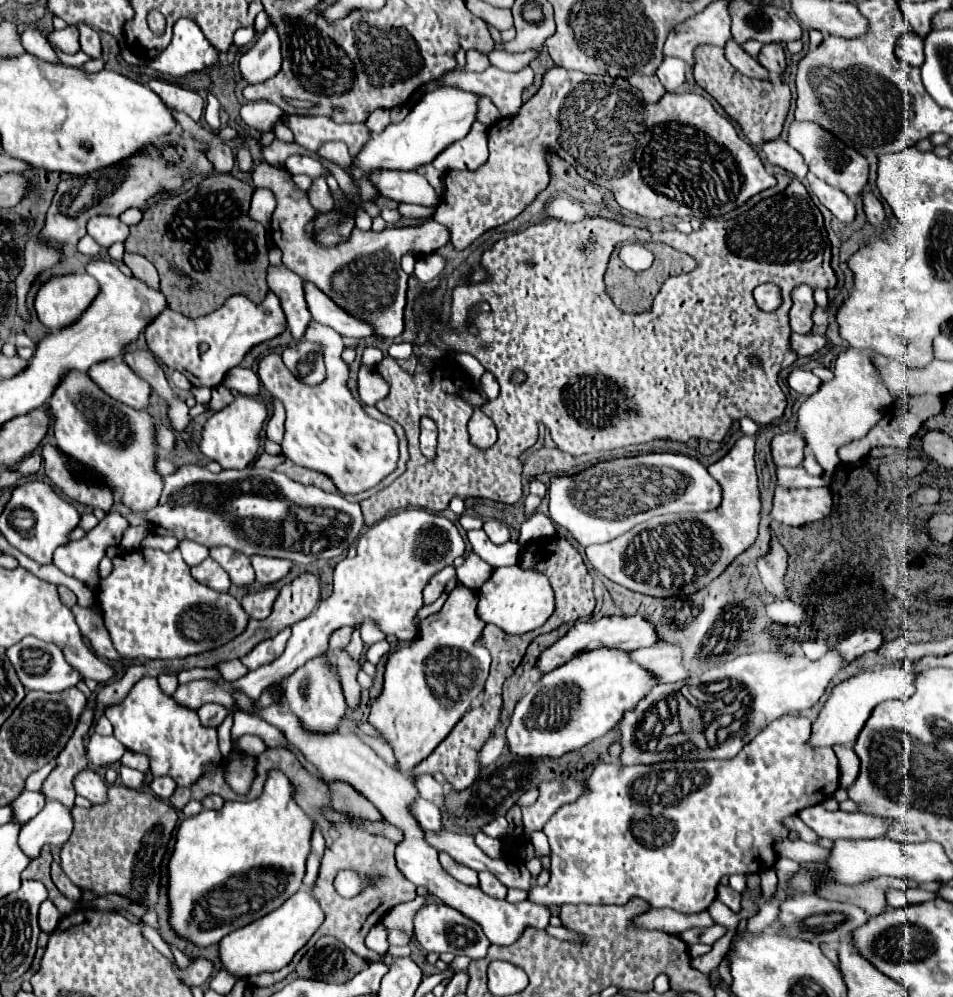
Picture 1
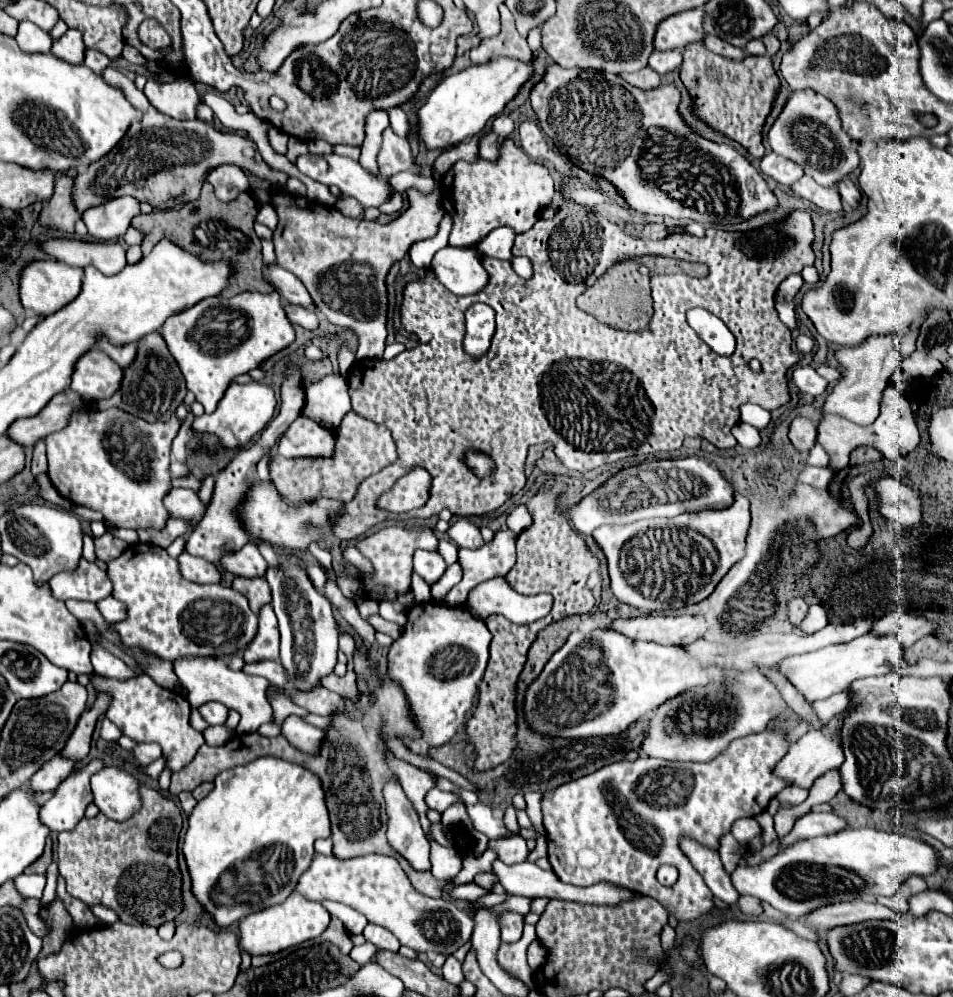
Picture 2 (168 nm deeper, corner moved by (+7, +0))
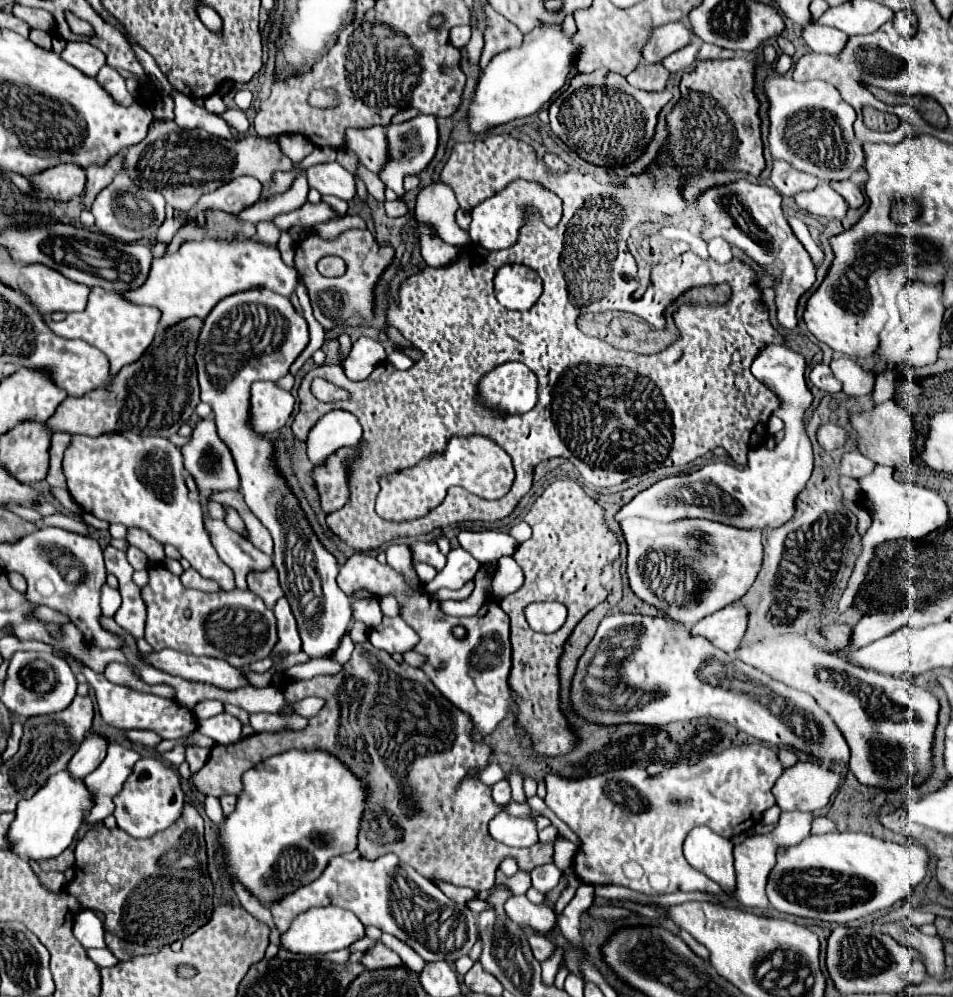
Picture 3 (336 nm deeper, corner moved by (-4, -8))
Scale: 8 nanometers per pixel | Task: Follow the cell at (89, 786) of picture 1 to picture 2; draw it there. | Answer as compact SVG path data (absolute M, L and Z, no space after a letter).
M103 768L91 778L93 804L111 820L123 822L141 806L139 780L123 768Z

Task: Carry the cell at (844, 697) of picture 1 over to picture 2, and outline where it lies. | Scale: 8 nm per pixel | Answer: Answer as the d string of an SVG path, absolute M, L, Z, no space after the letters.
M845 710L839 712L835 718L831 718L821 730L811 730L805 736L801 736L795 744L789 746L789 752L779 760L775 774L783 780L787 780L791 786L809 788L815 778L825 774L831 768L839 768L843 764L843 750L841 750L841 738L837 738L837 726L841 724L841 718L845 718Z

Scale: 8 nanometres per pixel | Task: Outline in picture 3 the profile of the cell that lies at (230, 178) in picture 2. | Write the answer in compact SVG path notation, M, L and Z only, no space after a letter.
M240 176L232 182L220 186L212 194L204 194L198 204L198 216L202 216L206 210L222 210L230 214L238 214L244 208L252 206L262 192L262 184L252 176Z

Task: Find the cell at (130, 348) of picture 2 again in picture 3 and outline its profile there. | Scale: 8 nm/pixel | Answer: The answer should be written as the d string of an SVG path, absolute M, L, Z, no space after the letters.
M92 288L86 310L70 312L66 320L62 322L52 322L50 318L46 318L46 322L54 334L62 338L86 340L88 344L104 352L110 362L110 374L116 376L122 366L136 362L144 354L144 350L152 344L154 334L160 326L160 310L152 306L140 306L140 304L128 302L118 292L106 292L100 288Z

